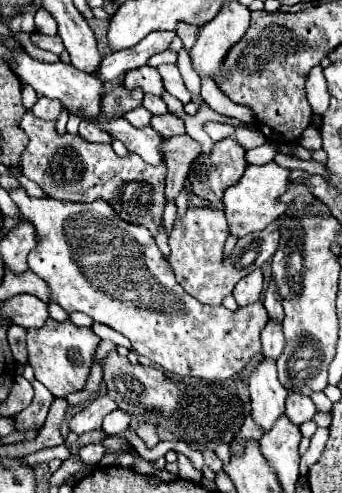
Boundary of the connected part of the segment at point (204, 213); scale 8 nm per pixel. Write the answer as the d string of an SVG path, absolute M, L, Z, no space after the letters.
M210 207L208 209L188 209L184 217L176 217L176 225L168 237L168 243L172 249L168 263L174 269L176 281L194 299L198 299L200 303L208 303L212 307L222 305L224 297L232 293L234 285L246 273L252 273L256 267L260 267L264 261L268 261L276 253L278 241L280 241L280 223L272 221L260 233L250 233L250 235L238 239L238 243L228 259L222 257L226 237L228 237L228 231L226 231L224 213L210 209Z

